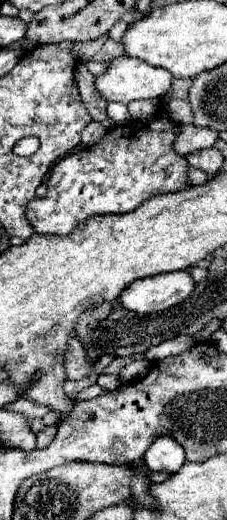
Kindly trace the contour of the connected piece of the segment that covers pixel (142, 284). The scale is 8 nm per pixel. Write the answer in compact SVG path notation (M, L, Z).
M189 271L163 273L155 277L145 277L129 285L119 297L119 303L125 309L133 309L141 315L149 315L179 305L189 297L193 287L195 281L189 275Z

